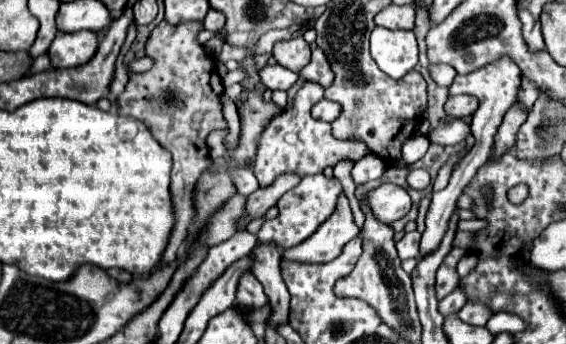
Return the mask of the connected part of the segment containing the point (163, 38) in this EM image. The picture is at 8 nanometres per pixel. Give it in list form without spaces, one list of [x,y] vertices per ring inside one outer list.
[[[162,21],[146,43],[148,57],[156,61],[154,67],[146,73],[132,73],[124,93],[118,97],[120,115],[142,121],[154,139],[172,153],[170,199],[174,199],[174,229],[158,267],[170,265],[178,257],[178,251],[190,233],[190,223],[194,219],[194,183],[198,181],[198,175],[206,171],[206,167],[214,165],[208,153],[206,137],[212,129],[226,127],[220,103],[220,95],[224,93],[222,79],[216,71],[214,59],[204,53],[202,45],[196,41],[200,29],[202,23],[184,23],[170,27],[166,21]]]

